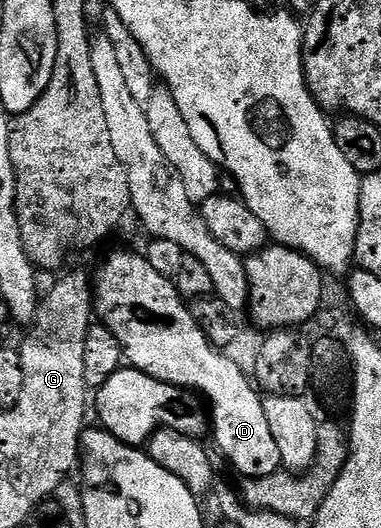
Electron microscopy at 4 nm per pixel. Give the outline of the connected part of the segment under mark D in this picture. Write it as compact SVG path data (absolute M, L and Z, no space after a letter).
M115 251L115 252L113 252L112 255L109 256L108 259L104 261L103 268L101 268L99 271L99 276L97 276L97 277L94 276L94 279L93 279L93 307L94 307L94 310L97 312L98 318L101 320L101 322L103 322L104 325L106 325L106 327L113 333L113 337L117 337L117 341L119 342L119 344L121 345L121 349L123 350L124 360L126 360L126 362L128 364L130 364L130 366L135 367L138 371L145 372L146 375L148 375L149 377L153 377L154 379L160 379L161 381L165 381L166 383L172 383L173 385L177 385L178 387L182 387L192 393L198 393L200 396L202 396L202 398L204 400L206 400L206 402L209 404L209 423L210 423L210 426L213 428L213 435L214 435L214 431L215 431L215 443L217 446L219 446L220 453L223 454L224 457L227 458L228 461L231 462L232 465L235 466L236 469L240 471L240 473L241 473L240 476L254 477L256 479L260 479L261 477L265 477L266 475L272 475L272 473L274 471L280 470L281 453L277 449L277 441L273 441L273 433L269 429L269 420L267 418L265 418L265 409L263 408L263 399L261 398L260 392L258 390L256 390L256 388L253 386L252 380L249 378L248 372L246 370L245 370L245 372L243 372L242 369L239 368L238 365L235 364L234 361L231 360L229 356L227 356L230 354L220 353L217 350L217 348L214 345L212 345L209 342L209 340L207 340L207 338L205 337L205 333L197 325L197 321L191 315L191 307L188 306L188 304L185 302L183 296L179 294L179 290L177 290L177 288L175 287L174 282L172 282L172 280L170 280L170 279L166 279L165 277L161 277L161 273L157 273L157 269L153 269L153 265L149 265L149 261L147 260L146 257L144 257L142 254L134 255L134 253L131 251Z

